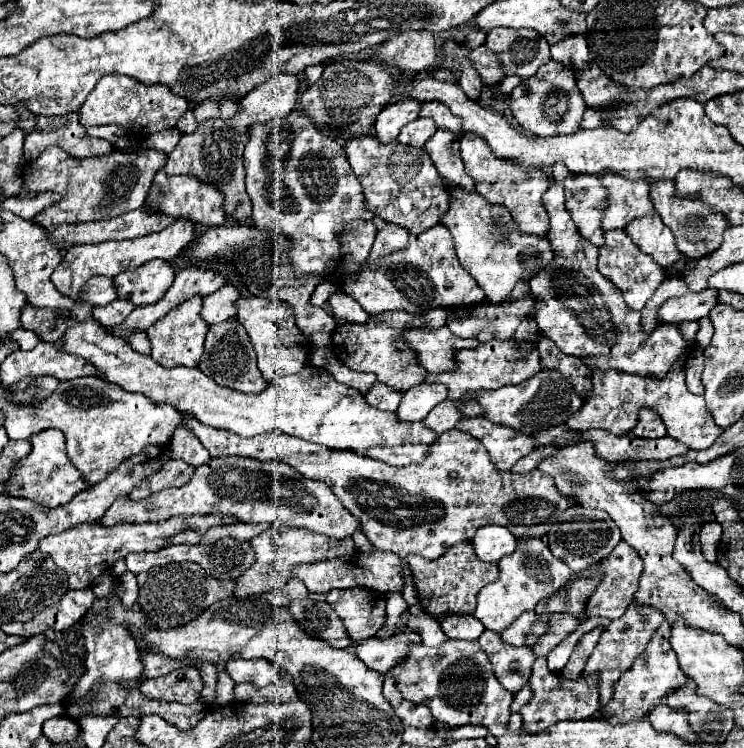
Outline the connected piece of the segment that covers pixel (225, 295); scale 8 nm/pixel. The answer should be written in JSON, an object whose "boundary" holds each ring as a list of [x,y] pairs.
{"boundary":[[[233,285],[221,287],[217,293],[211,293],[203,299],[203,311],[201,317],[207,321],[207,325],[215,325],[221,321],[227,321],[237,315],[235,301],[241,297],[239,289]]]}

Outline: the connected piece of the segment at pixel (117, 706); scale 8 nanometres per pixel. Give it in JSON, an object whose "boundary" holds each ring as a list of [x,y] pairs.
{"boundary":[[[95,599],[95,605],[89,609],[87,617],[85,617],[85,627],[81,629],[83,633],[83,641],[85,641],[85,667],[87,673],[81,677],[81,681],[75,683],[73,691],[65,697],[65,711],[69,717],[79,719],[83,715],[113,715],[113,717],[143,717],[143,715],[159,715],[163,717],[167,723],[175,725],[181,731],[189,731],[193,729],[207,713],[207,705],[201,703],[165,703],[159,699],[147,699],[141,691],[139,691],[139,683],[141,683],[141,673],[143,673],[143,663],[141,663],[141,653],[139,647],[135,643],[135,639],[131,637],[131,633],[117,623],[111,623],[103,613],[105,609],[105,601]]]}

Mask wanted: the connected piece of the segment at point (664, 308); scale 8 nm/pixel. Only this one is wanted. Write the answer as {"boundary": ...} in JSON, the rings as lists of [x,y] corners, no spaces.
{"boundary":[[[703,289],[699,293],[687,291],[681,297],[673,297],[665,301],[659,309],[659,321],[663,323],[681,323],[681,321],[693,321],[703,319],[709,315],[713,305],[717,305],[717,291]]]}

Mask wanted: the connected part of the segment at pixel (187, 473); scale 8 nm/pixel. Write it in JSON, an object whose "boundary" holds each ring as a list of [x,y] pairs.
{"boundary":[[[169,459],[157,473],[153,473],[153,477],[147,477],[145,481],[137,483],[137,487],[133,487],[129,497],[143,499],[155,491],[165,489],[165,487],[181,487],[191,479],[193,471],[195,469],[191,465],[187,465],[185,461]]]}

